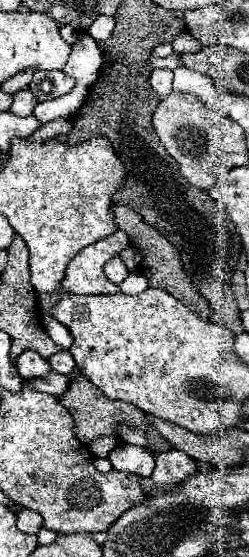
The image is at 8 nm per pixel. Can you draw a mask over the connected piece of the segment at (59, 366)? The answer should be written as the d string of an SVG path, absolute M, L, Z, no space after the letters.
M60 351L60 353L52 355L48 361L50 361L50 367L52 367L56 373L62 373L62 375L72 375L72 371L74 371L74 367L76 367L70 351Z

